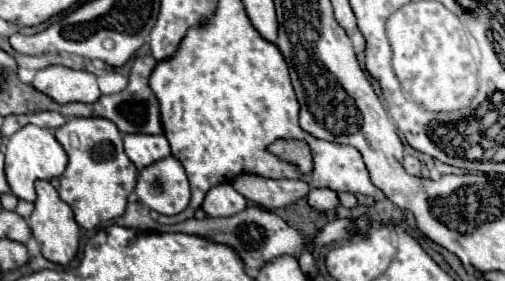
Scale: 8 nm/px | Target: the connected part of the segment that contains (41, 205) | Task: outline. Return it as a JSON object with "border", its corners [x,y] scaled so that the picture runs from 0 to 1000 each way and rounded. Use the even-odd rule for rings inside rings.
{"border":[[[73,641],[69,648],[69,676],[73,676],[73,712],[69,712],[69,747],[57,776],[57,811],[65,826],[65,840],[85,868],[85,911],[109,940],[137,940],[156,883],[156,804],[145,776],[145,747],[141,733],[133,733],[113,676],[97,655],[97,641]]]}

